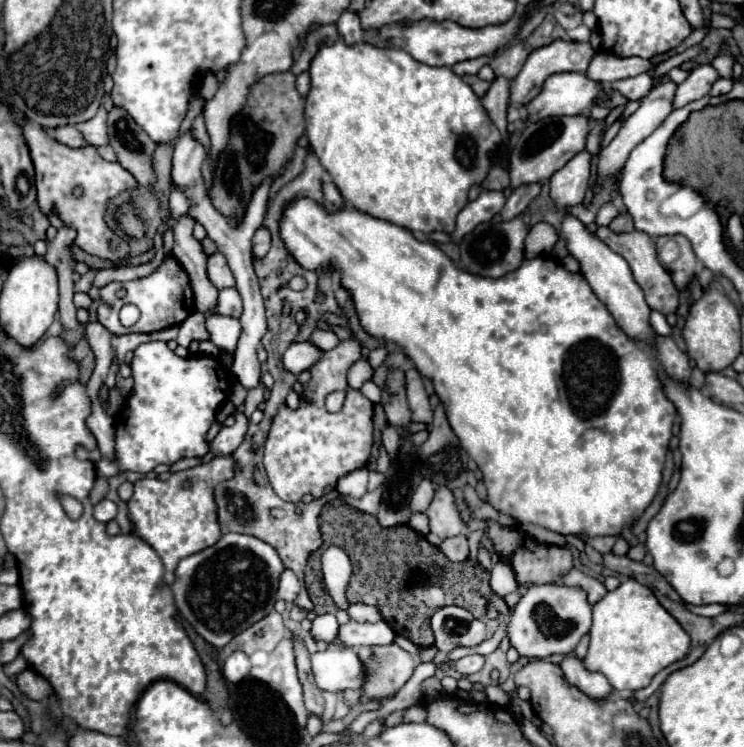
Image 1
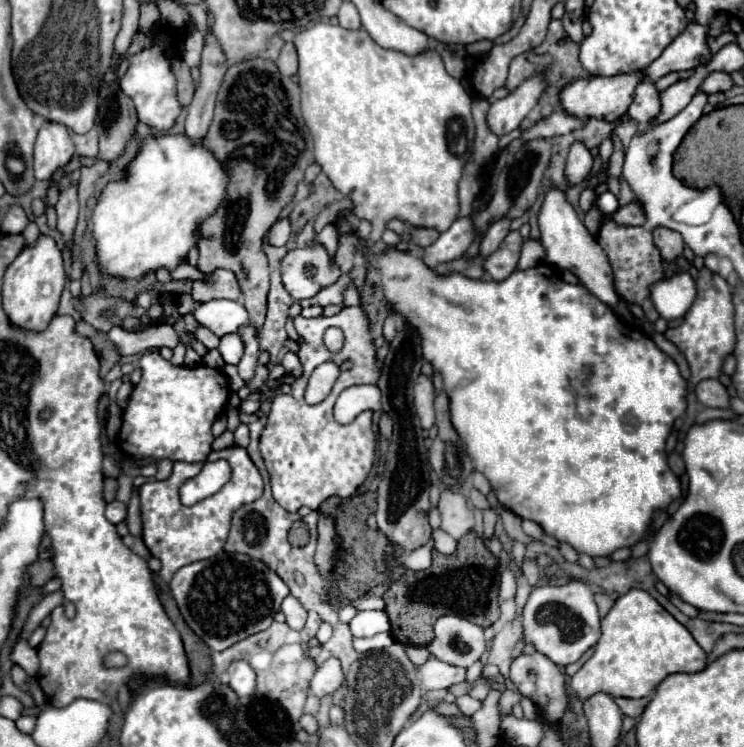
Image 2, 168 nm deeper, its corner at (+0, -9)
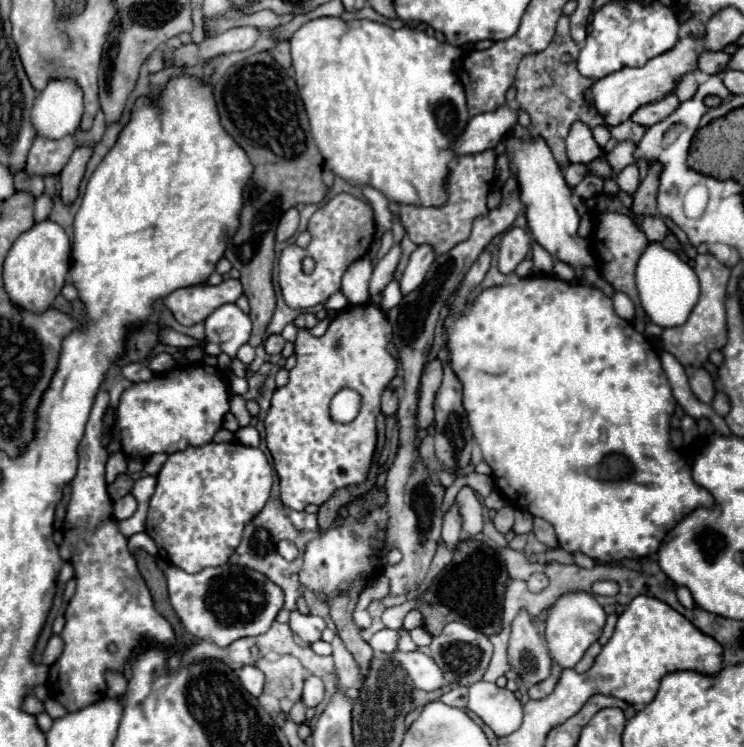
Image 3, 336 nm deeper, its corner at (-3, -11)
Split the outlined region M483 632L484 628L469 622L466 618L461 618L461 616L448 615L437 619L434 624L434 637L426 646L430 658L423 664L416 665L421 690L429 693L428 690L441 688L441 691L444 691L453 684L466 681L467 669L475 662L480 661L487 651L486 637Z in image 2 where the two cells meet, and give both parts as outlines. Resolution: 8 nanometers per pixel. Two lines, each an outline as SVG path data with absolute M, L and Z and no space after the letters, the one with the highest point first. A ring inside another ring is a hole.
M441 616L434 624L434 637L426 648L440 662L468 669L487 651L483 632L484 628L461 616Z
M432 655L423 664L416 665L416 668L421 690L425 693L429 693L428 690L439 690L439 688L444 691L453 684L466 681L466 668L445 664Z

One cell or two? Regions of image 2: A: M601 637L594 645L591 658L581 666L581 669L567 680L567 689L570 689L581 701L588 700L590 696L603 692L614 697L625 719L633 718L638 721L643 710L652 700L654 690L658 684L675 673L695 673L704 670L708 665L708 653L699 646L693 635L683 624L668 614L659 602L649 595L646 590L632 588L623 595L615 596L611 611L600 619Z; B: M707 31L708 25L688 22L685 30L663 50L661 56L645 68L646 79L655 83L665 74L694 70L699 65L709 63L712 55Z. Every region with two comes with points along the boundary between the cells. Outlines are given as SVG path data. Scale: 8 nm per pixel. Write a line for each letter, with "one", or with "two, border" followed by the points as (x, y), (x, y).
A: two, border (651, 695), (638, 698), (614, 697)
B: one

